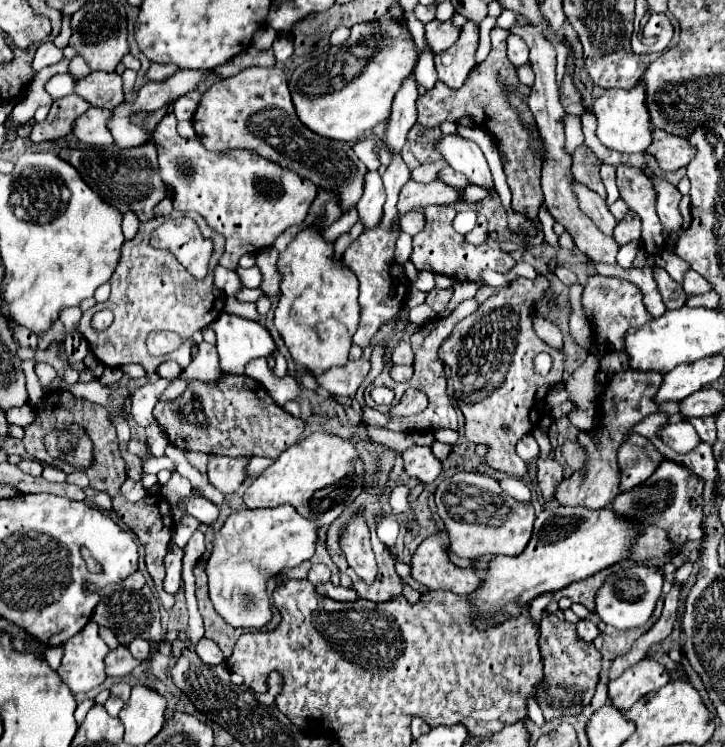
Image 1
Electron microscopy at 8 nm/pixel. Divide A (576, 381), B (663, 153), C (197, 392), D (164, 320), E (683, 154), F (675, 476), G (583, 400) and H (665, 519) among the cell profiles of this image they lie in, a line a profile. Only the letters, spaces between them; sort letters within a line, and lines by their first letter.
A G
B E
C
D
F H

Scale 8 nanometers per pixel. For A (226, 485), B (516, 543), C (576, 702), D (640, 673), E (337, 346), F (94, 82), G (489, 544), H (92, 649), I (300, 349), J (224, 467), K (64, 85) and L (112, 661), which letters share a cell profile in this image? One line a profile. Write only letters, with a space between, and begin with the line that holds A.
A J
B G
C
D
E I
F
H
K
L

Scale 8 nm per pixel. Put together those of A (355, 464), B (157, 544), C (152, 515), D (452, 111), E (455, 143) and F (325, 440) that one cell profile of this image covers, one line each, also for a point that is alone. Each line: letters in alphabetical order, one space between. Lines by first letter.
A F
B C
D
E

